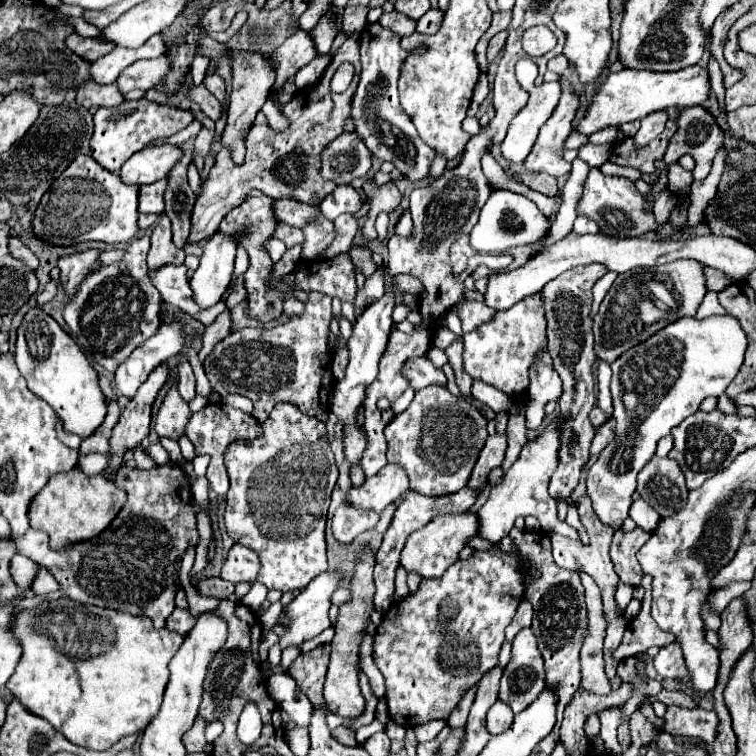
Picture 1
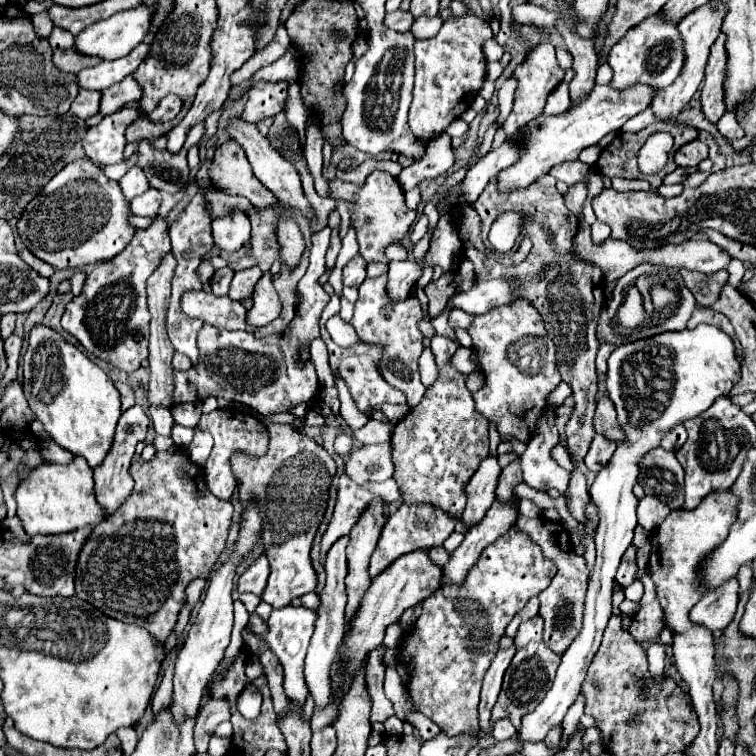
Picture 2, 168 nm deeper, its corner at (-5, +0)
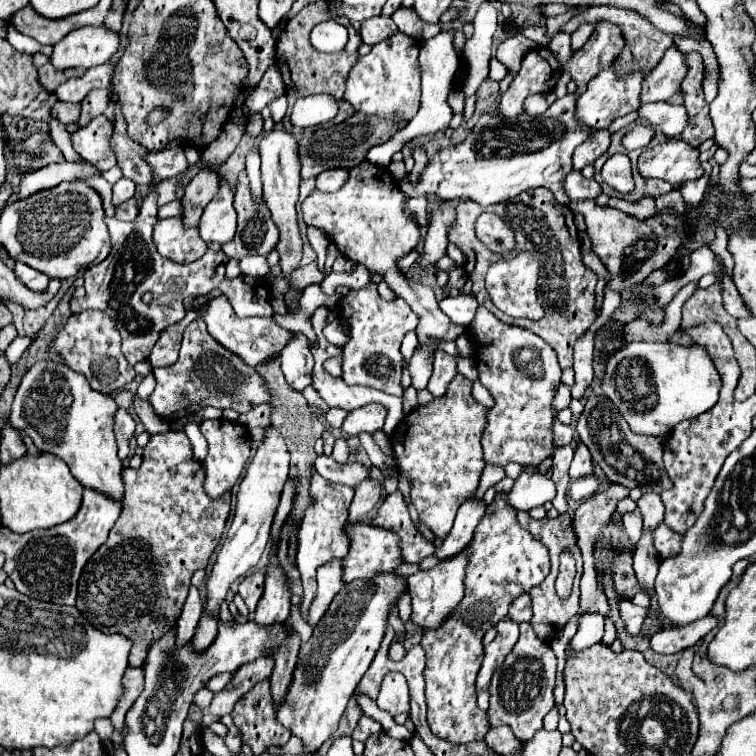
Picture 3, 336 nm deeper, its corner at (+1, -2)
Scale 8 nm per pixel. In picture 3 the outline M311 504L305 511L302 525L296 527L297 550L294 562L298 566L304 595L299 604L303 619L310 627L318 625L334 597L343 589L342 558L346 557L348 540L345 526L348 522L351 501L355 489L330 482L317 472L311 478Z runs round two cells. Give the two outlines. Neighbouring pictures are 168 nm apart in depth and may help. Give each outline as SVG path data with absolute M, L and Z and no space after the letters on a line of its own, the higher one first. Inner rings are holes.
M317 472L313 473L310 489L311 504L305 511L302 525L296 527L297 550L294 558L304 588L302 602L299 604L304 620L307 620L309 605L317 593L317 569L331 560L342 559L347 555L348 540L345 526L348 522L348 509L355 495L355 489L352 487L330 482Z
M335 559L317 569L317 593L307 611L307 622L310 627L318 625L334 597L343 589L343 560Z

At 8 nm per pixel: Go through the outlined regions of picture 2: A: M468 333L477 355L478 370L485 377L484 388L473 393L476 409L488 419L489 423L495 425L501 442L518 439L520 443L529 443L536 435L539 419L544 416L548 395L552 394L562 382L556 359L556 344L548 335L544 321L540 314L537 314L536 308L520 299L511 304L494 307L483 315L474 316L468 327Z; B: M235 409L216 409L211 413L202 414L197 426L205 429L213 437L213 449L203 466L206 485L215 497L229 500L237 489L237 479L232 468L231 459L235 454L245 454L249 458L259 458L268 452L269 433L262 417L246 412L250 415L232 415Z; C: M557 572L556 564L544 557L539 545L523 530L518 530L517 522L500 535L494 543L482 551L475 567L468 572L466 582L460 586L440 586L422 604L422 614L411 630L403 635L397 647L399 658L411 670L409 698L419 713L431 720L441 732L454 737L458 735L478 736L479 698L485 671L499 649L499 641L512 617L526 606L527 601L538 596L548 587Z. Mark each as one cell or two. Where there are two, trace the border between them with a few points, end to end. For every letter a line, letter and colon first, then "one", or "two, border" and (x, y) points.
A: one
B: one
C: one

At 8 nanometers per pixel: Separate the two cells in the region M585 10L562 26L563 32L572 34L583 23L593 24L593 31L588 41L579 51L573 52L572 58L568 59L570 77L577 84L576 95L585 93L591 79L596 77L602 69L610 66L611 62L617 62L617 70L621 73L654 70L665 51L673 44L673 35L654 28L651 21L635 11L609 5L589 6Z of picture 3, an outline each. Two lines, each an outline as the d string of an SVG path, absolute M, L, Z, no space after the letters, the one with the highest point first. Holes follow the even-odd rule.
M609 5L589 6L588 9L585 10L586 11L582 11L582 13L575 15L575 17L572 17L568 23L565 23L562 26L563 32L572 34L572 32L575 32L583 23L593 24L600 20L610 21L615 25L619 25L619 27L622 28L623 37L626 41L622 53L618 54L618 58L615 59L615 62L617 62L617 70L621 73L633 73L639 70L654 70L662 59L665 51L673 44L673 35L670 33L663 33L660 29L654 28L654 25L651 25L651 21L645 19L643 15L635 11Z
M610 21L593 23L593 31L585 45L569 58L570 77L577 84L576 95L585 93L592 78L611 65L624 49L622 28Z

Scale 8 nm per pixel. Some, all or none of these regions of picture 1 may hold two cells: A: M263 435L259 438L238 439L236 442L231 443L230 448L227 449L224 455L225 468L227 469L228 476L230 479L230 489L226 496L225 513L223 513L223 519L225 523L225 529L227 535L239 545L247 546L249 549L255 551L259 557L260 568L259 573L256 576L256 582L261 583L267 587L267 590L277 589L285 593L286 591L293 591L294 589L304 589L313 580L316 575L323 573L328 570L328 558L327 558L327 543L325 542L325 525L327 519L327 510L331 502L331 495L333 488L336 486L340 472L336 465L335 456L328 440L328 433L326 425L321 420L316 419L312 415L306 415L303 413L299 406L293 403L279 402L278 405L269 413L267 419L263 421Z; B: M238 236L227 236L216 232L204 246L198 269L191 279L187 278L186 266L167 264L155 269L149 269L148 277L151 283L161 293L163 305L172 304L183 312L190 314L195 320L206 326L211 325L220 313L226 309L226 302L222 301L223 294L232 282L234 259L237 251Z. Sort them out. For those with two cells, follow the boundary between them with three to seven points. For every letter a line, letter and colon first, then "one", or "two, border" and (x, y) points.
A: one
B: two, border (190, 279), (189, 287), (192, 300), (201, 308), (208, 308), (219, 300), (221, 301)

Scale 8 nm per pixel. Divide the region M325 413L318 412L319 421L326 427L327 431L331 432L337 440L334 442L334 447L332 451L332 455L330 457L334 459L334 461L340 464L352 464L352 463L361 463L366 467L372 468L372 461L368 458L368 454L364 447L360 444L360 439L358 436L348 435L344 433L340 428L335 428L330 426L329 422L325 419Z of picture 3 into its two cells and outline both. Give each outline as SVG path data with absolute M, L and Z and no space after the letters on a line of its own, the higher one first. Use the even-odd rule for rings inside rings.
M318 412L318 419L319 421L326 427L327 431L331 432L334 437L341 438L346 440L347 446L348 446L348 464L352 463L361 463L362 465L365 465L366 467L372 468L373 465L371 464L372 461L368 458L368 454L366 453L366 450L364 447L362 447L360 444L360 439L358 439L358 436L354 435L348 435L347 433L344 433L340 428L335 428L333 426L330 426L329 422L325 419L325 413Z
M338 438L335 442L334 442L334 447L333 447L333 451L332 451L332 455L330 455L330 457L332 459L334 459L334 461L340 463L340 464L345 464L348 461L348 446L346 440Z

